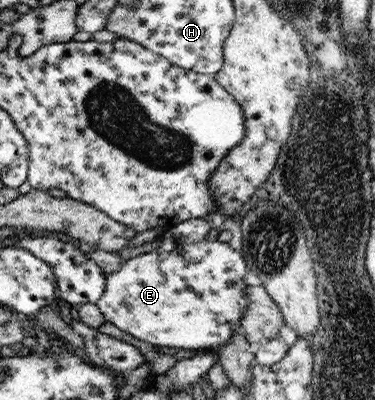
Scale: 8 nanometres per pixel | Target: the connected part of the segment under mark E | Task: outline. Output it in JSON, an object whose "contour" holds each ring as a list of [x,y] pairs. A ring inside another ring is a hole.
{"contour":[[[203,217],[179,223],[164,231],[163,240],[156,250],[128,259],[117,272],[108,275],[107,290],[96,303],[105,320],[155,347],[217,352],[223,344],[229,344],[249,304],[246,293],[249,285],[243,279],[249,270],[244,255],[235,251],[229,243],[207,239],[213,225],[213,222]]]}

